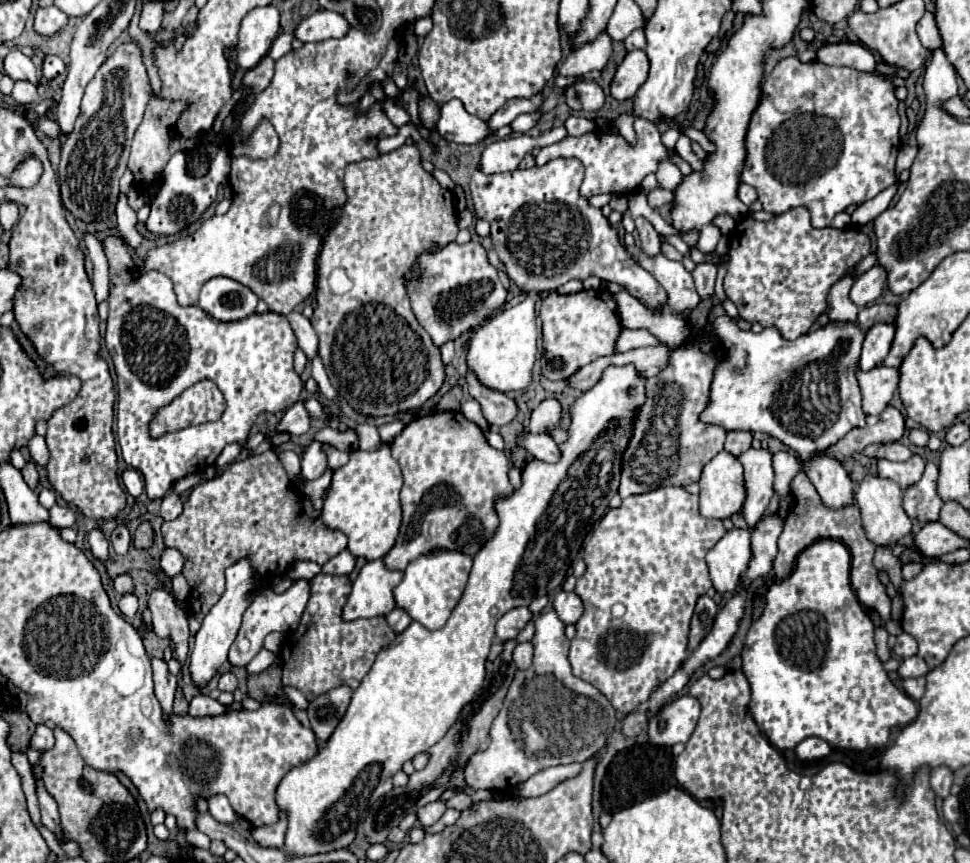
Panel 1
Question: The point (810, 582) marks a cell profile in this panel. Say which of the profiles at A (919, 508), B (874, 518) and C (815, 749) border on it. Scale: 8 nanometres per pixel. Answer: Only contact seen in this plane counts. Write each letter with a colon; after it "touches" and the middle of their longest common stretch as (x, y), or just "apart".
A: apart
B: apart
C: touches (814, 736)

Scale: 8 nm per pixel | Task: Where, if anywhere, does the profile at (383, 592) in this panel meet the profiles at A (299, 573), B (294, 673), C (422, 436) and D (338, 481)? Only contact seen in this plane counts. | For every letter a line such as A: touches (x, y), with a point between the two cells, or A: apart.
A: apart
B: touches (359, 618)
C: touches (389, 567)
D: touches (376, 559)

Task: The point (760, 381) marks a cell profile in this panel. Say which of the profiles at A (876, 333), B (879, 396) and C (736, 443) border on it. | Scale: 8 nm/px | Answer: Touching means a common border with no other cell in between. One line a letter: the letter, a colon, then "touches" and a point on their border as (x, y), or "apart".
A: touches (861, 349)
B: touches (860, 392)
C: touches (740, 430)

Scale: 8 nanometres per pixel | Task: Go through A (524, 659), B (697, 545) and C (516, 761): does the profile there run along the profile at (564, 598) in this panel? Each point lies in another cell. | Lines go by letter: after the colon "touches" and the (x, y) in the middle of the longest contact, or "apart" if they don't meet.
A: apart
B: touches (582, 604)
C: touches (557, 616)

